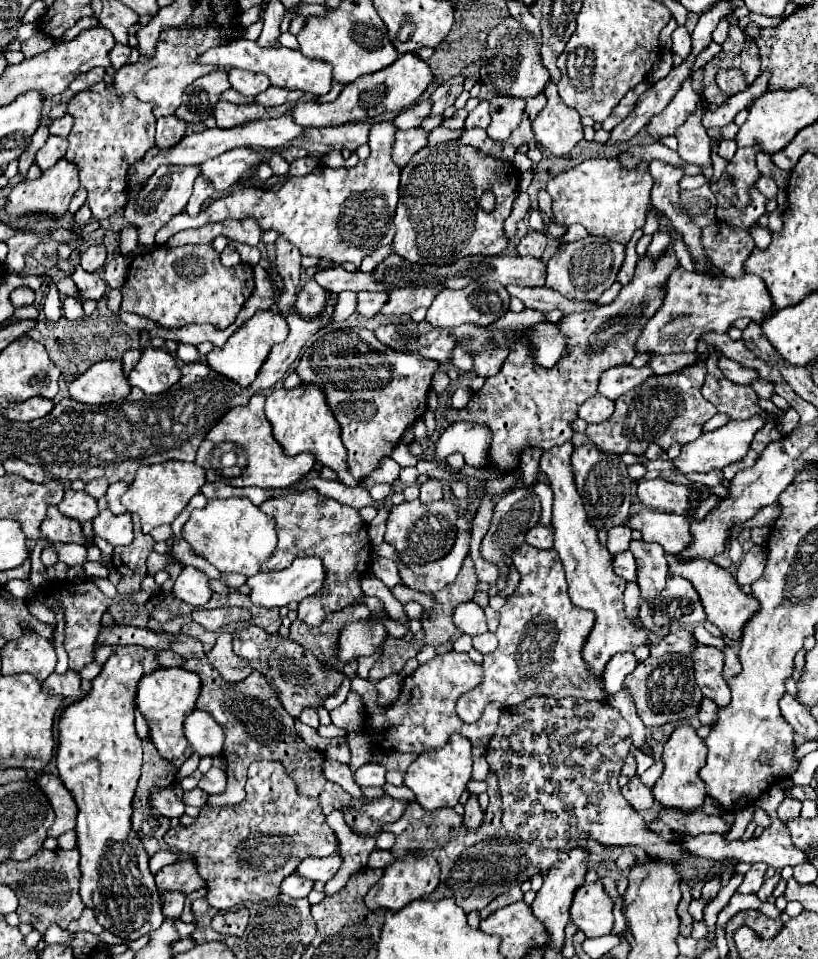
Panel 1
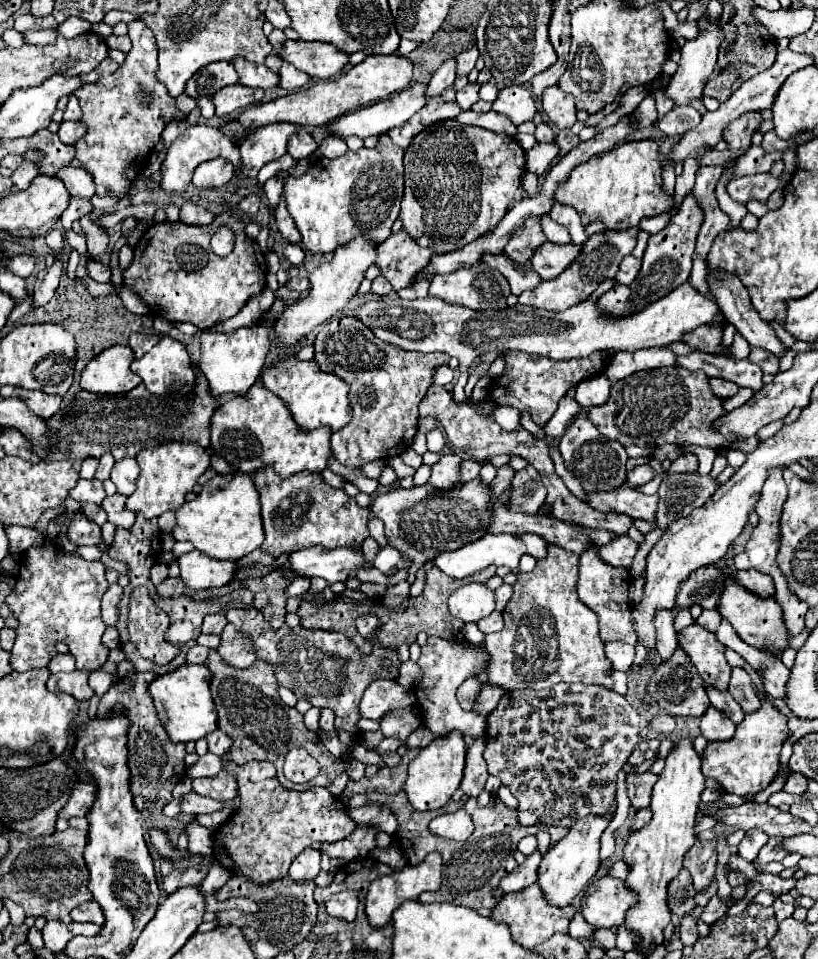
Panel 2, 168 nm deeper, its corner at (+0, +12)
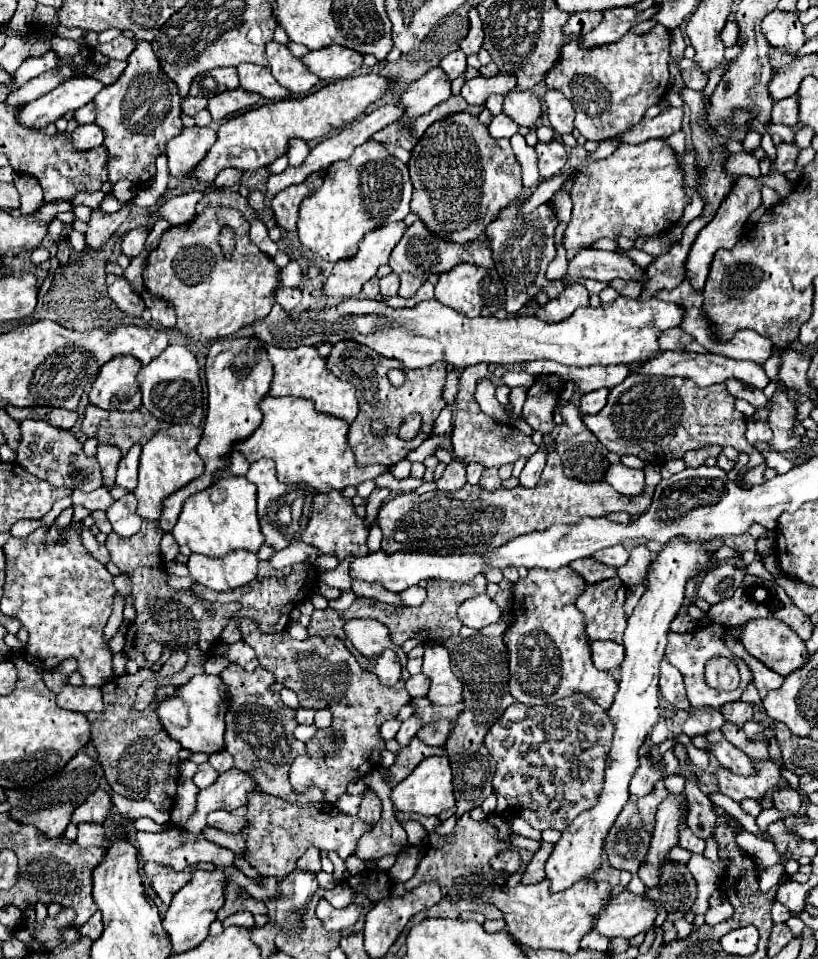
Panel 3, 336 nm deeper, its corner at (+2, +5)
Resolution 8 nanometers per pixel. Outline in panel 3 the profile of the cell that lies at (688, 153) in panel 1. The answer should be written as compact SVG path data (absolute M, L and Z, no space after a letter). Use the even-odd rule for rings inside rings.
M681 108L663 110L657 118L653 118L653 120L643 118L643 122L633 126L633 130L619 134L619 140L627 142L627 144L639 144L639 142L645 142L649 138L667 138L673 132L681 130L681 118L683 118Z

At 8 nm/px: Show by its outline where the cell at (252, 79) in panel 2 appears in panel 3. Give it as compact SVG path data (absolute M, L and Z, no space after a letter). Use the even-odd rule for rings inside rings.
M239 64L237 66L241 88L249 92L257 92L263 98L269 100L283 100L289 96L289 92L273 78L269 68L261 68L257 64Z

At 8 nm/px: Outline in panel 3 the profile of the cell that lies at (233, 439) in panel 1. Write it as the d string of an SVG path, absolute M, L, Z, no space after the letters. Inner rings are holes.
M265 396L259 406L263 412L261 426L249 438L235 442L233 450L241 452L249 464L259 458L271 458L277 464L277 478L283 484L305 482L317 492L329 492L373 480L389 470L379 464L357 468L355 456L347 446L349 424L339 418L329 418L329 414L317 414L309 400Z

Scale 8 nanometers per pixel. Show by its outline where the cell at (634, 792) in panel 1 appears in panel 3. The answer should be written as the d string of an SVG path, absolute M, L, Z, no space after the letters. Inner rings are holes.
M659 780L655 784L655 788L647 794L647 796L641 796L637 798L637 808L639 808L639 814L641 814L641 820L643 820L643 828L647 832L653 830L653 812L657 810L657 806L661 804L661 798L665 798L667 794L667 788L663 786L663 782Z

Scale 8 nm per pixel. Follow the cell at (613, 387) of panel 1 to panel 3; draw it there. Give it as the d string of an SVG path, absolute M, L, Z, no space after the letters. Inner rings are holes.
M661 352L659 356L643 362L639 366L639 370L635 370L635 374L651 374L651 376L681 376L687 380L693 380L697 386L711 386L711 384L719 384L725 382L727 378L737 378L741 382L747 382L749 386L757 386L757 388L765 388L769 384L769 378L765 374L765 370L755 364L755 362L741 362L741 360L731 360L719 354L695 354L695 352Z

